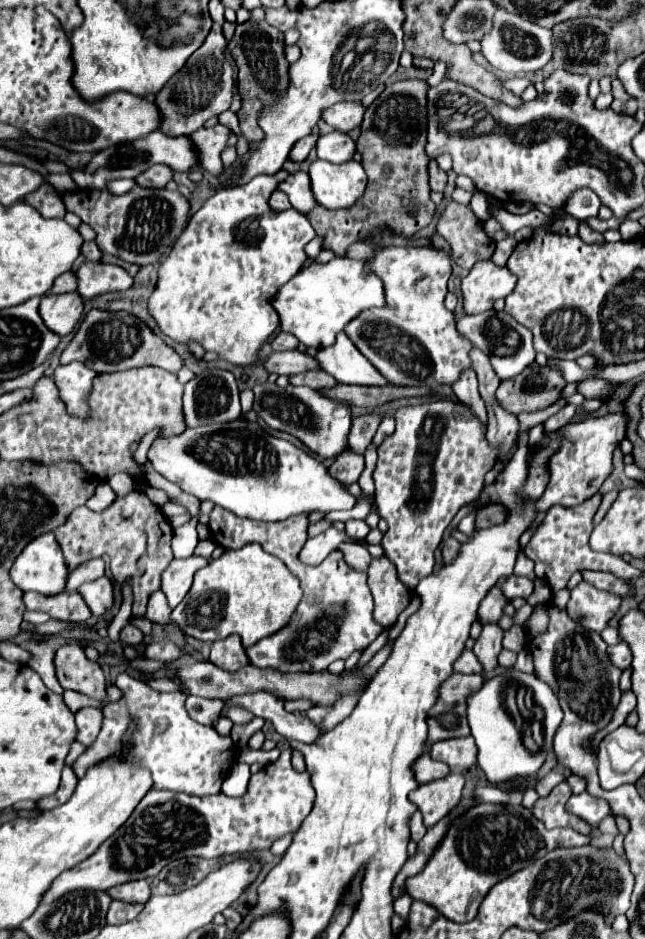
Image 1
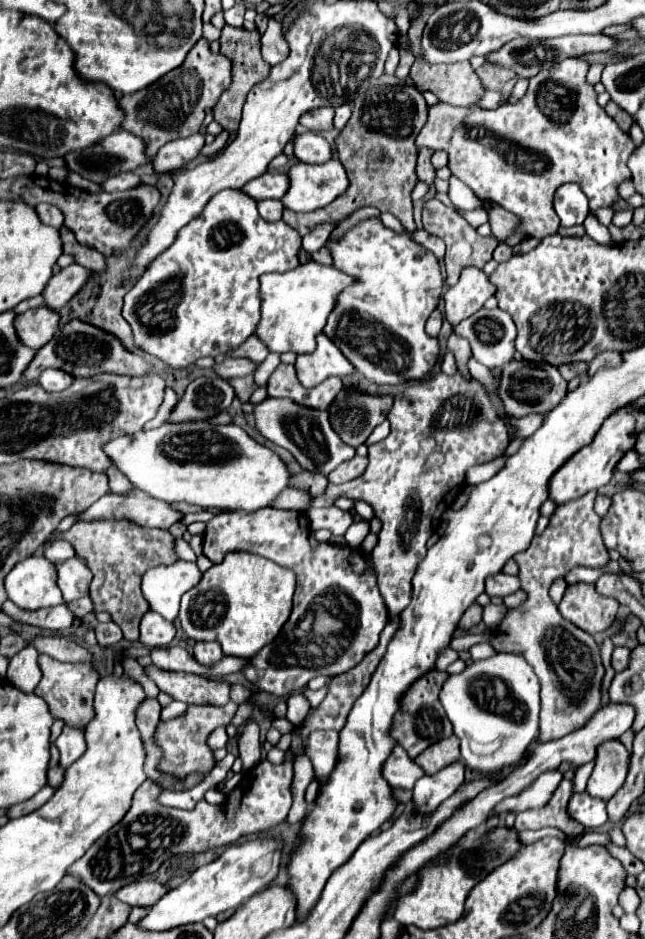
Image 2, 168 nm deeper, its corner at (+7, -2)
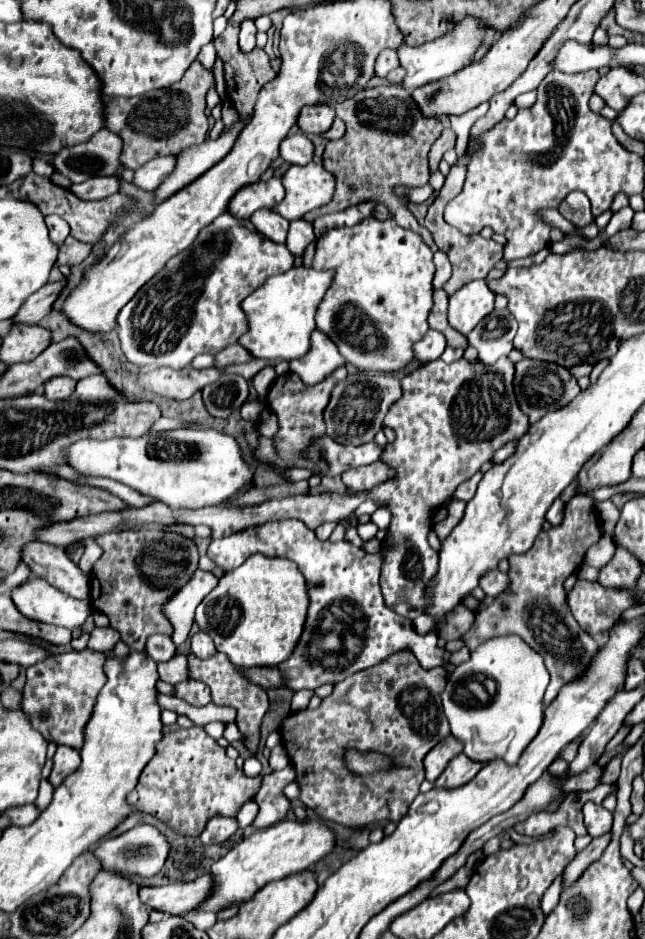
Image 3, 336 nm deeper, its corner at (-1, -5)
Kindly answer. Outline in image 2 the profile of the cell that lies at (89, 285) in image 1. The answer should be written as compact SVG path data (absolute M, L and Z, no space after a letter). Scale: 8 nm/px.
M76 263L66 269L60 269L42 291L44 305L52 311L58 311L82 289L82 285L88 281L90 275L92 275L92 271L88 271Z

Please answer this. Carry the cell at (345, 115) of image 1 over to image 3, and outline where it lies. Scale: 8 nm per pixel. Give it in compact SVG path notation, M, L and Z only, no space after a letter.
M326 104L306 106L306 108L302 108L302 112L298 116L298 126L304 134L324 134L332 126L334 116L336 116L336 112L332 106L326 106Z

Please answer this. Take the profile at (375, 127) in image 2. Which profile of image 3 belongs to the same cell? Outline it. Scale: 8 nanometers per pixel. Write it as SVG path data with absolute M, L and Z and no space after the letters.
M402 86L366 88L334 108L336 116L346 122L346 134L340 140L330 140L324 152L324 168L336 176L336 192L330 204L308 212L304 220L314 222L318 216L340 212L362 202L380 202L390 208L394 220L402 228L420 234L432 250L438 250L432 234L420 226L410 212L408 198L398 196L394 188L416 188L428 184L428 150L442 134L442 120L436 120L436 116L420 116L416 100L412 100L412 94Z

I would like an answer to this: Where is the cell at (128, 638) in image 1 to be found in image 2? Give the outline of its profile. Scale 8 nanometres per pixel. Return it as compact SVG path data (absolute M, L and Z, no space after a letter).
M98 623L94 627L94 633L96 633L96 641L98 645L102 647L110 647L110 645L118 645L122 641L122 633L120 633L120 627L116 623Z

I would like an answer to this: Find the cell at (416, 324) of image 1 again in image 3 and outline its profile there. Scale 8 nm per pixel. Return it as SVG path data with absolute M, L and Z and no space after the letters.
M374 216L362 220L352 228L332 228L316 242L316 256L312 268L330 270L336 266L336 276L316 312L316 326L332 338L346 362L360 370L396 374L414 362L414 344L428 332L428 314L434 306L434 274L432 250L422 238L398 226L392 218L378 220Z

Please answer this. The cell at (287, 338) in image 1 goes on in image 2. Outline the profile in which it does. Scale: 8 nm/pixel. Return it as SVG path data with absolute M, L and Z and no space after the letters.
M256 335L248 337L242 345L228 351L228 357L246 357L254 363L262 363L266 359L266 355L268 355L268 349L264 349L264 345L260 345L260 341L256 341Z

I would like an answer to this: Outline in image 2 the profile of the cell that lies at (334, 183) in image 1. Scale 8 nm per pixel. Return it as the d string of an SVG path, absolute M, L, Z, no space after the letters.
M330 159L322 165L296 163L288 169L288 179L290 187L280 201L296 213L326 207L348 187L348 177L338 159Z

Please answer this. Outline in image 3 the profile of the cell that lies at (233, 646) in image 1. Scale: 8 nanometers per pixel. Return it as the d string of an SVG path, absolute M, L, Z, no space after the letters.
M196 632L192 636L192 654L206 660L216 654L216 646L212 644L212 638L206 632Z

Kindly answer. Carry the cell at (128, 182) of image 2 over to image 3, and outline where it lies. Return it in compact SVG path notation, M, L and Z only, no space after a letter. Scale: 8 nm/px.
M94 176L82 184L72 184L70 190L82 200L104 200L120 192L120 180L116 176Z

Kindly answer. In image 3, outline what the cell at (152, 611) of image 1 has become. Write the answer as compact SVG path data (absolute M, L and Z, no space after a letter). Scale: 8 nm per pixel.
M152 634L152 636L148 636L146 654L152 660L156 660L156 662L170 660L176 654L176 646L172 644L172 636L164 636L164 634Z

